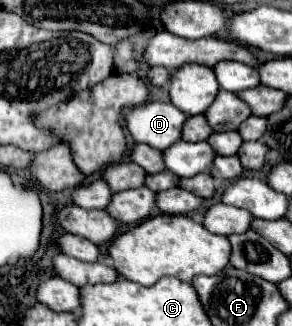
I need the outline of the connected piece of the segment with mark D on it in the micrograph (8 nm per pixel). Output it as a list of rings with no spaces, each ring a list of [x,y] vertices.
[[[146,102],[124,116],[126,130],[132,138],[156,150],[166,150],[170,144],[180,140],[184,120],[186,116],[178,108],[164,102]]]

